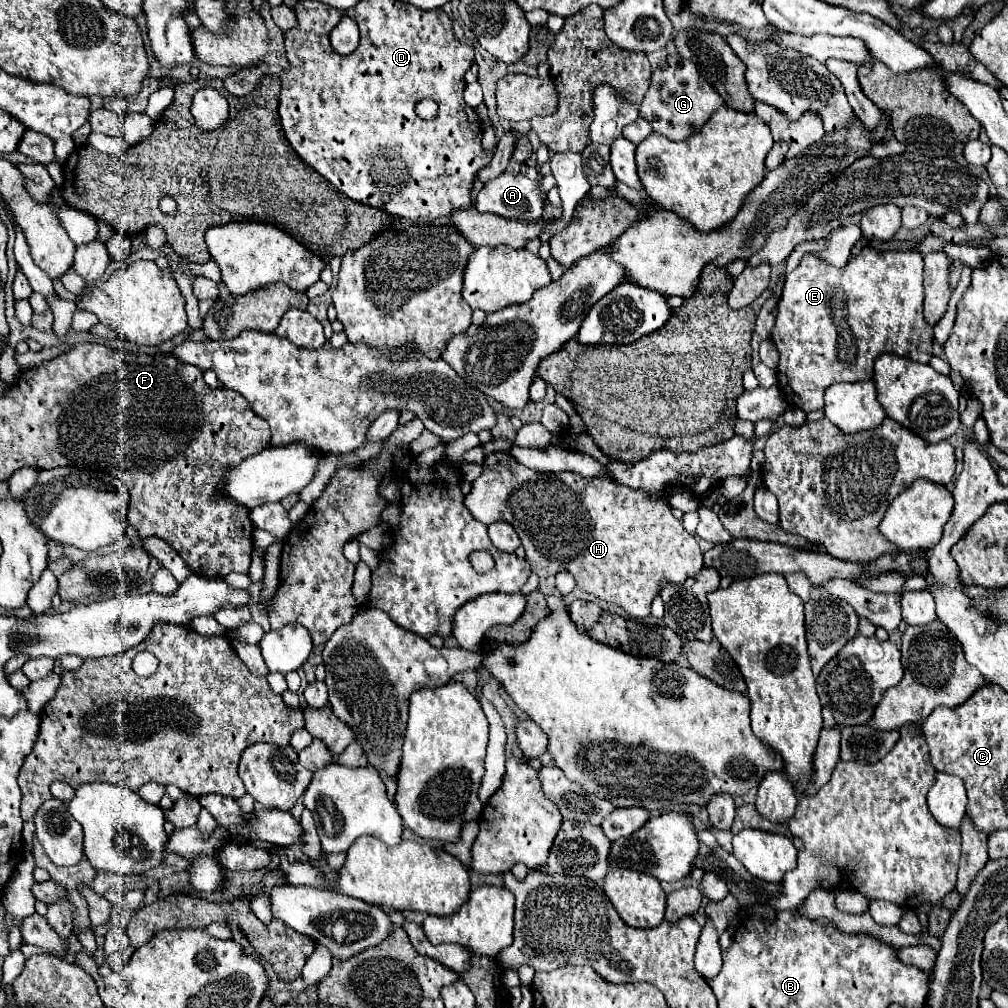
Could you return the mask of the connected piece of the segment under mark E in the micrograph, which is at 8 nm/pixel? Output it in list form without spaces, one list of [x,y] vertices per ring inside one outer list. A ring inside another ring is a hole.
[[[863,247],[861,253],[857,257],[851,257],[843,269],[827,265],[817,257],[805,255],[801,259],[801,263],[797,265],[797,269],[787,273],[785,289],[783,289],[777,311],[779,311],[777,321],[775,321],[775,327],[771,333],[771,341],[775,343],[775,347],[779,351],[777,385],[783,391],[785,399],[793,407],[803,409],[805,413],[815,411],[815,409],[823,409],[823,395],[825,395],[825,389],[829,385],[841,383],[841,381],[869,381],[869,379],[873,379],[873,363],[875,363],[877,355],[881,355],[881,353],[897,353],[901,357],[910,357],[919,363],[929,363],[929,359],[933,355],[933,327],[923,319],[923,257],[917,251],[873,251],[871,247]]]

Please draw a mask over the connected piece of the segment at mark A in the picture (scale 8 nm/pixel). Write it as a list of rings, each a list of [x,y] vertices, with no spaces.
[[[501,173],[497,179],[483,185],[483,189],[477,195],[477,211],[481,213],[495,213],[509,219],[519,221],[539,221],[543,213],[543,203],[548,191],[556,187],[556,181],[550,173],[541,180],[532,181],[525,175],[513,175],[513,173]]]

